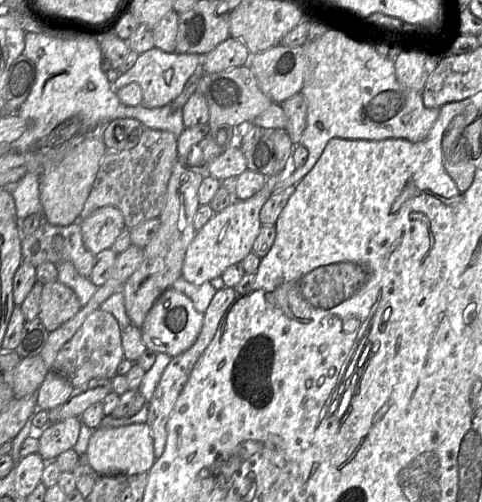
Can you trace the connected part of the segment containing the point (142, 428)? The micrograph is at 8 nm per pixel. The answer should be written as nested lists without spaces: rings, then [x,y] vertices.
[[[146,423],[118,428],[96,428],[90,437],[86,456],[92,468],[103,475],[148,473],[156,460],[153,438]]]

